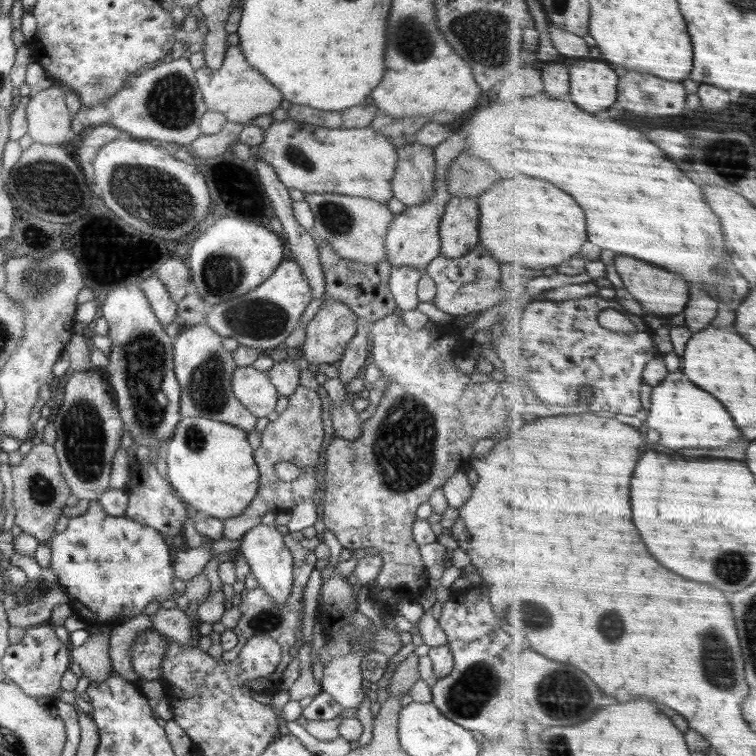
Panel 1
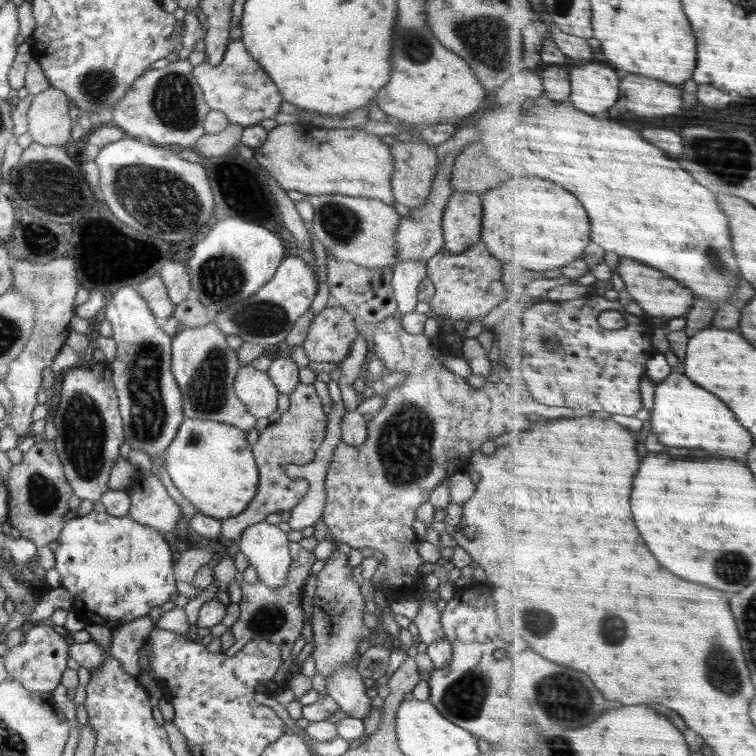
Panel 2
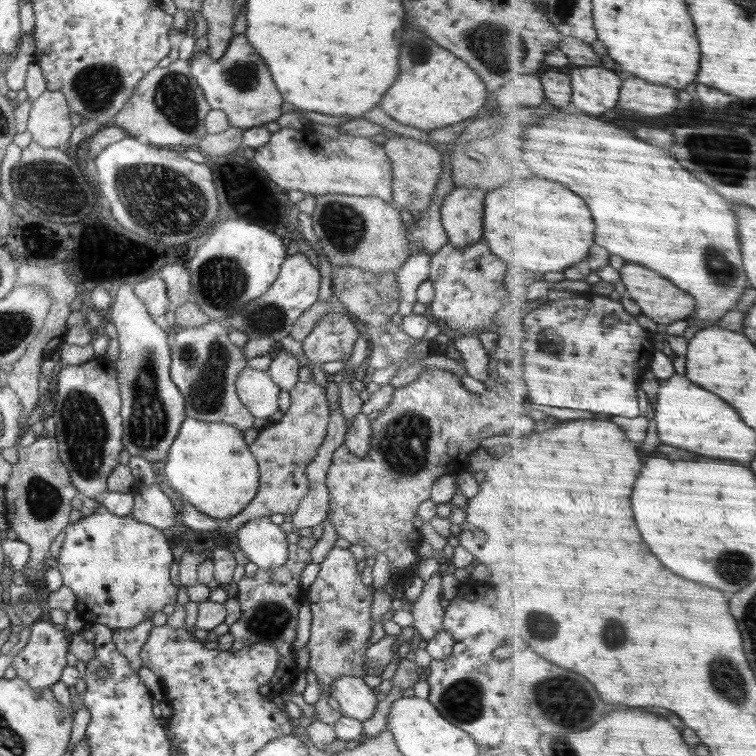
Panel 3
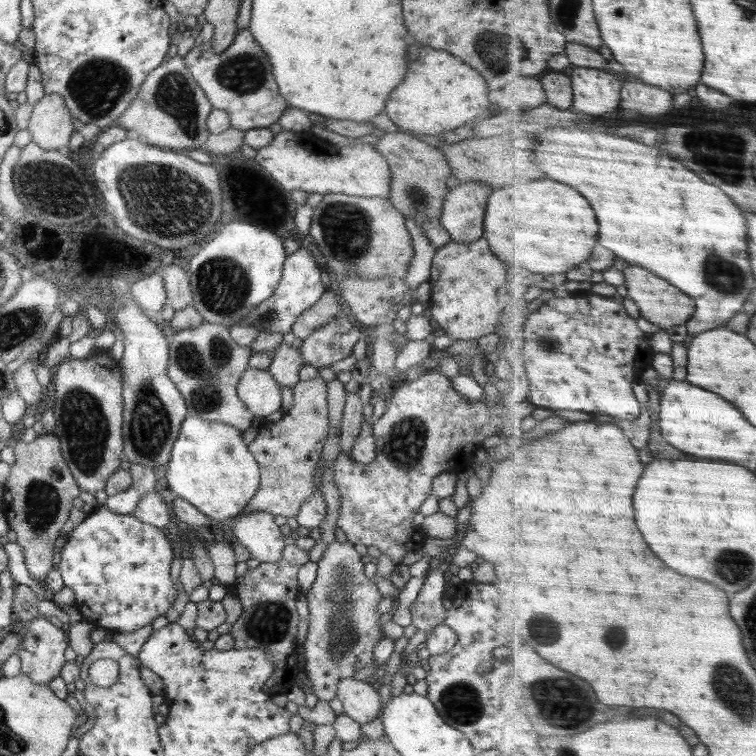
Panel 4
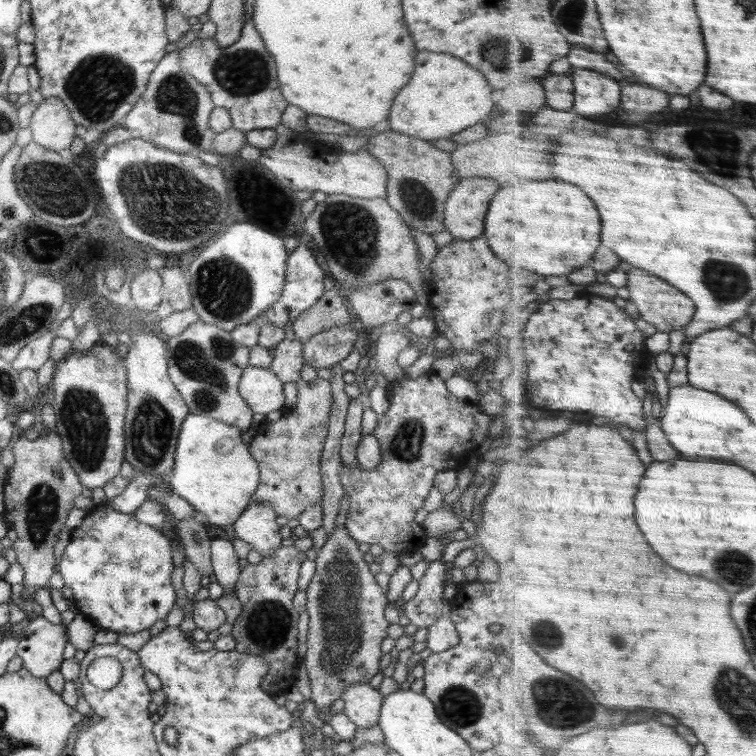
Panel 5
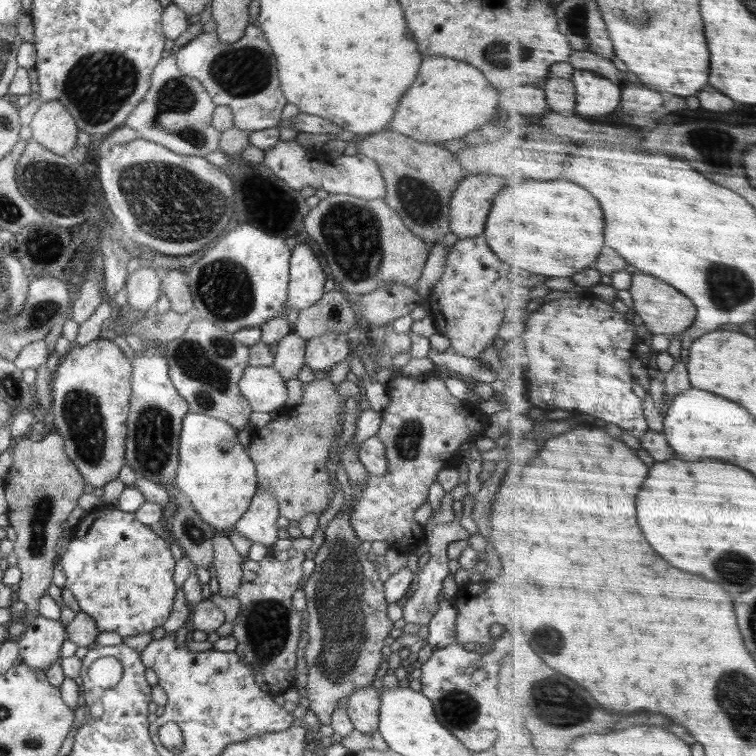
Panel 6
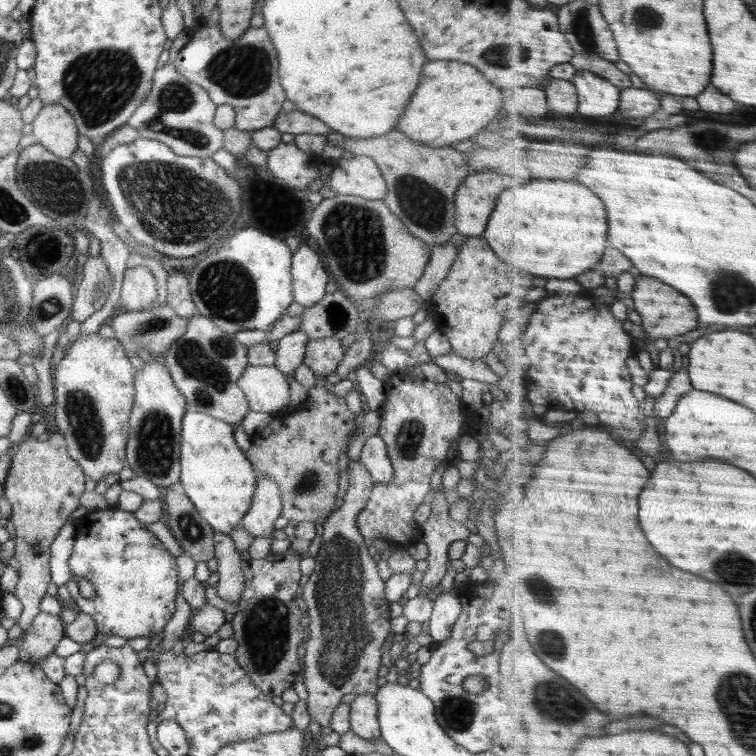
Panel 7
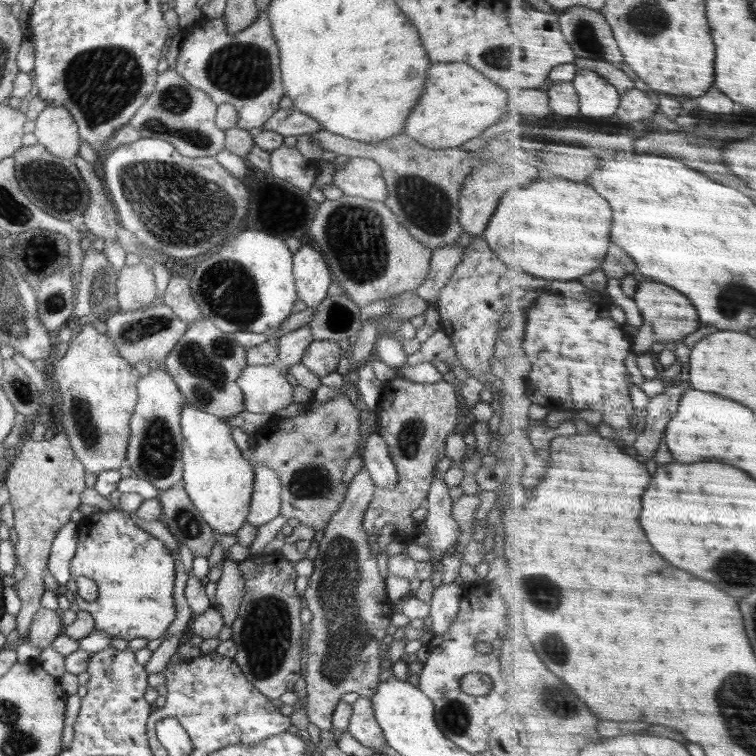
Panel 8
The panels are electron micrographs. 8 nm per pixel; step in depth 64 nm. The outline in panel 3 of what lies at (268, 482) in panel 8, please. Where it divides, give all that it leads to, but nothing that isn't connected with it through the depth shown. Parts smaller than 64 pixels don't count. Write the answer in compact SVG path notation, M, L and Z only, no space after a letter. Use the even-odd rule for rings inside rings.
M268 516L250 520L236 532L239 548L266 575L274 575L286 564L289 545L286 535Z

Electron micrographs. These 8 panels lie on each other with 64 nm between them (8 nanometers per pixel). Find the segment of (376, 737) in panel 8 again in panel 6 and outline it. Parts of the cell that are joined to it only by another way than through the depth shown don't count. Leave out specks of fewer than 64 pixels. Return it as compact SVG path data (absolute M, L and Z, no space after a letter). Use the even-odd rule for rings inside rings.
M376 688L354 689L344 707L354 729L374 733L379 729L380 692Z

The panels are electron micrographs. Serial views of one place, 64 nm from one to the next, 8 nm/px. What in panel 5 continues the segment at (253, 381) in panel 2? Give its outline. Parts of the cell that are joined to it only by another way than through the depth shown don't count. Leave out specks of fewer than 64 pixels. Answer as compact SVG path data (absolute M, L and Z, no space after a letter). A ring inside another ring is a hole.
M248 365L241 376L238 392L253 413L267 415L284 406L284 384L270 368Z

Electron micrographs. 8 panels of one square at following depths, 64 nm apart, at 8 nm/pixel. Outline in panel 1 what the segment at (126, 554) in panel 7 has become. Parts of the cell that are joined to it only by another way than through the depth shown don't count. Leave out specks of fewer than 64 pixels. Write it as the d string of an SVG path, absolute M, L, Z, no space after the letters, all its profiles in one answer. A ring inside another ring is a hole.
M90 501L84 514L69 518L67 527L54 533L48 545L51 557L47 565L50 570L54 570L59 586L68 594L72 612L87 624L115 626L118 622L142 613L153 600L161 603L177 594L172 584L173 557L163 536L152 527L144 526L125 516L106 514L99 501Z

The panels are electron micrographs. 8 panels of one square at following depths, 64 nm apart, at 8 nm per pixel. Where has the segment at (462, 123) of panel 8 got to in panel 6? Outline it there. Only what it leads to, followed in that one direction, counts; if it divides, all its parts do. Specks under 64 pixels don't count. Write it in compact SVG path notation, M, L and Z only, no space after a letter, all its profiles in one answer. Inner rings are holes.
M422 56L418 78L400 98L388 129L420 142L441 145L445 140L461 139L499 114L498 89L484 78L483 72L455 58Z

